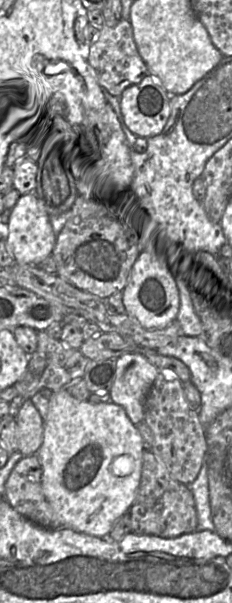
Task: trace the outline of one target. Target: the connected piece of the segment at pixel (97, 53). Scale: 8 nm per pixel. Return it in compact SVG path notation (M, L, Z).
M121 19L115 26L102 26L99 37L88 49L88 64L94 69L100 87L110 95L120 98L123 91L140 83L148 69L137 50L129 20Z

